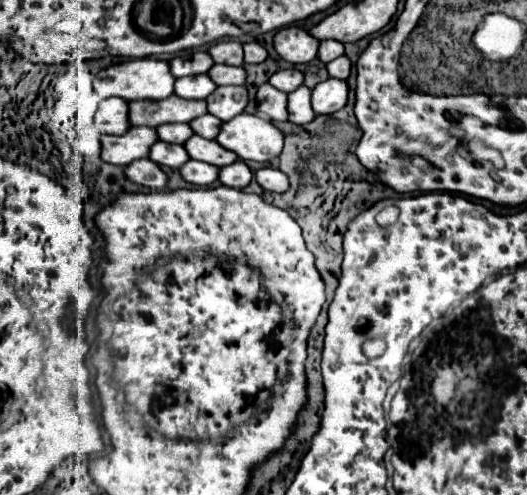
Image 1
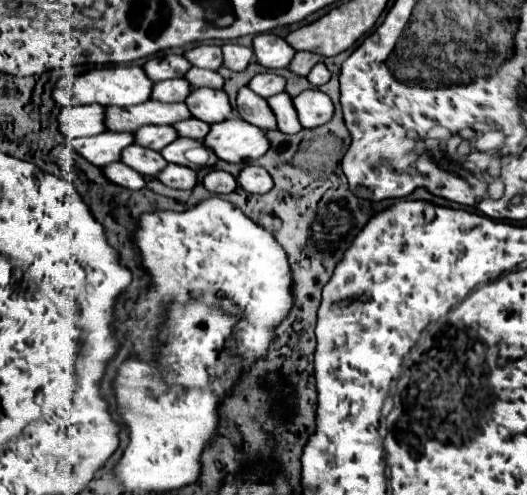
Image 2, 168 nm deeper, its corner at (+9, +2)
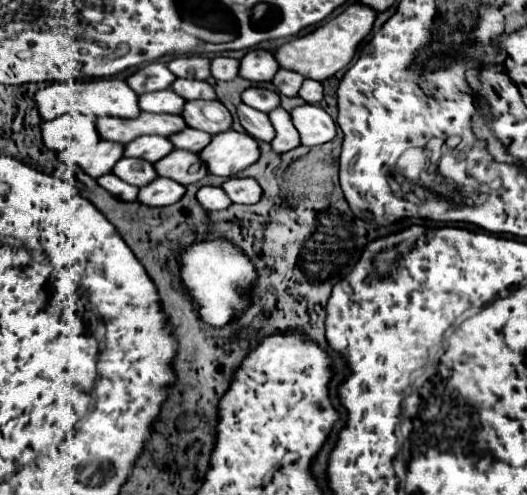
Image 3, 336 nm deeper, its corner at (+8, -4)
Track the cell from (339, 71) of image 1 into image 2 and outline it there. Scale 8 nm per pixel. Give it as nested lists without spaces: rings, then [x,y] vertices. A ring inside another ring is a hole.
[[[318,62],[318,64],[312,68],[312,72],[308,74],[308,80],[310,80],[312,86],[322,86],[322,84],[326,84],[326,82],[330,80],[330,72],[328,72],[326,64],[324,64],[324,62]]]

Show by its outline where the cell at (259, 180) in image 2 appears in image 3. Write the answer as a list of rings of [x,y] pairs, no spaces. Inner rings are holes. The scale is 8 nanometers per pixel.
[[[229,178],[221,188],[235,204],[255,204],[263,194],[253,178]]]

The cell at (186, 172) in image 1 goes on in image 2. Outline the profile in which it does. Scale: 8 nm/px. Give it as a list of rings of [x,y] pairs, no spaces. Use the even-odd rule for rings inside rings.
[[[168,164],[160,176],[158,176],[166,186],[170,188],[180,188],[180,190],[192,190],[198,182],[196,170],[188,168],[188,166],[176,166],[176,164]]]

